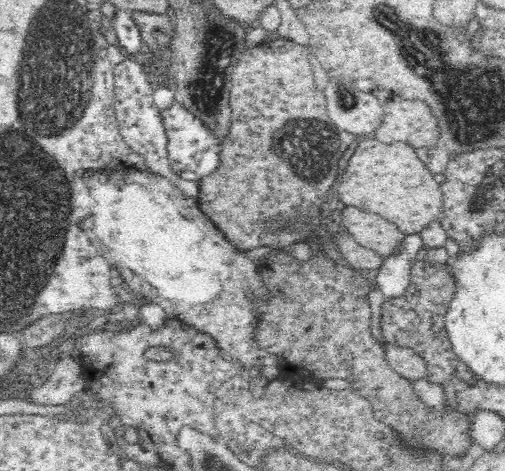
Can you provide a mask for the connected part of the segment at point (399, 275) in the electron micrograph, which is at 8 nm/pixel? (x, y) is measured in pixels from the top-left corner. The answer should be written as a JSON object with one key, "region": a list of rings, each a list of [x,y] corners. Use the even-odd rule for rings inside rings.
{"region":[[[408,234],[402,249],[395,256],[383,260],[382,266],[376,270],[374,285],[385,297],[396,297],[404,293],[410,280],[411,260],[424,245],[419,234]]]}

